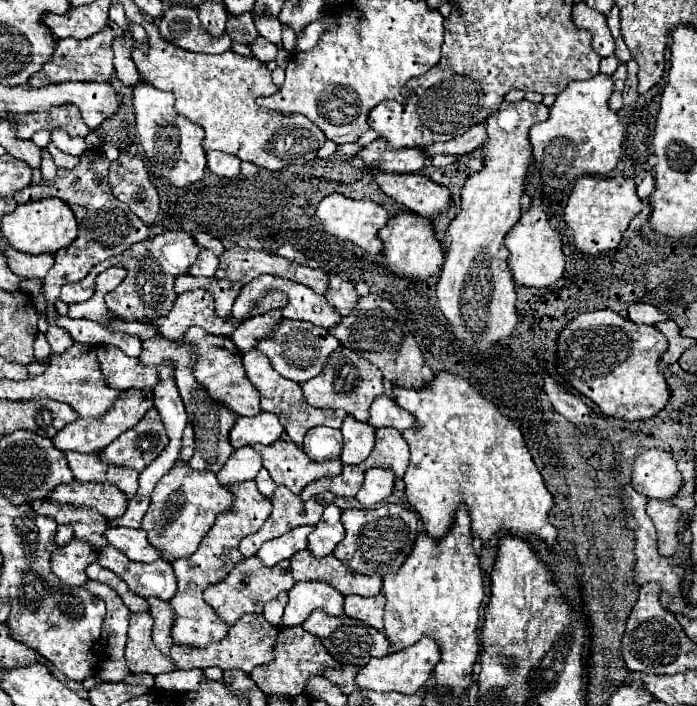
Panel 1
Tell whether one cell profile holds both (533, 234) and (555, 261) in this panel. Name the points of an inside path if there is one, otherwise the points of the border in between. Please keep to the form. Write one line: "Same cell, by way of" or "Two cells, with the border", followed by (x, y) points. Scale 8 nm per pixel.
Same cell, by way of (537, 254)

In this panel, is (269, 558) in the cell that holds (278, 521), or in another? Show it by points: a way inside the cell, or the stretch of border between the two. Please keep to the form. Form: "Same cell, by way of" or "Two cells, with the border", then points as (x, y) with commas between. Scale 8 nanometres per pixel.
Two cells, with the border (256, 555), (264, 543), (280, 538), (299, 526), (309, 525), (314, 527)

